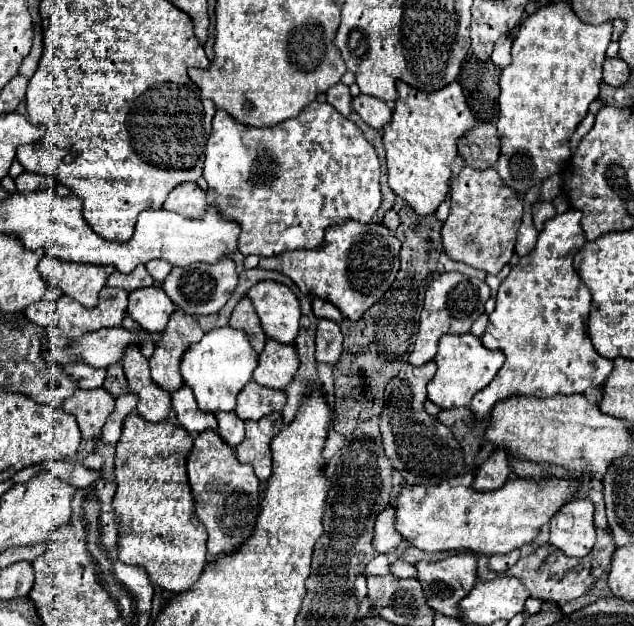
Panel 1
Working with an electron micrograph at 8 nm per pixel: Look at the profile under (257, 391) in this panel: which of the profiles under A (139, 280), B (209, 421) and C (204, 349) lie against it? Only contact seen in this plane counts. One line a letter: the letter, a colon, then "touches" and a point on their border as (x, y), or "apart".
A: apart
B: apart
C: touches (239, 393)

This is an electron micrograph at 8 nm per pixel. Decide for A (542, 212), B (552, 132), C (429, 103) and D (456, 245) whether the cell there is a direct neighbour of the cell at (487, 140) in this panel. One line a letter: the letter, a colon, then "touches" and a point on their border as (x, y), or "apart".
A: apart
B: touches (499, 144)
C: touches (463, 136)
D: touches (477, 169)

